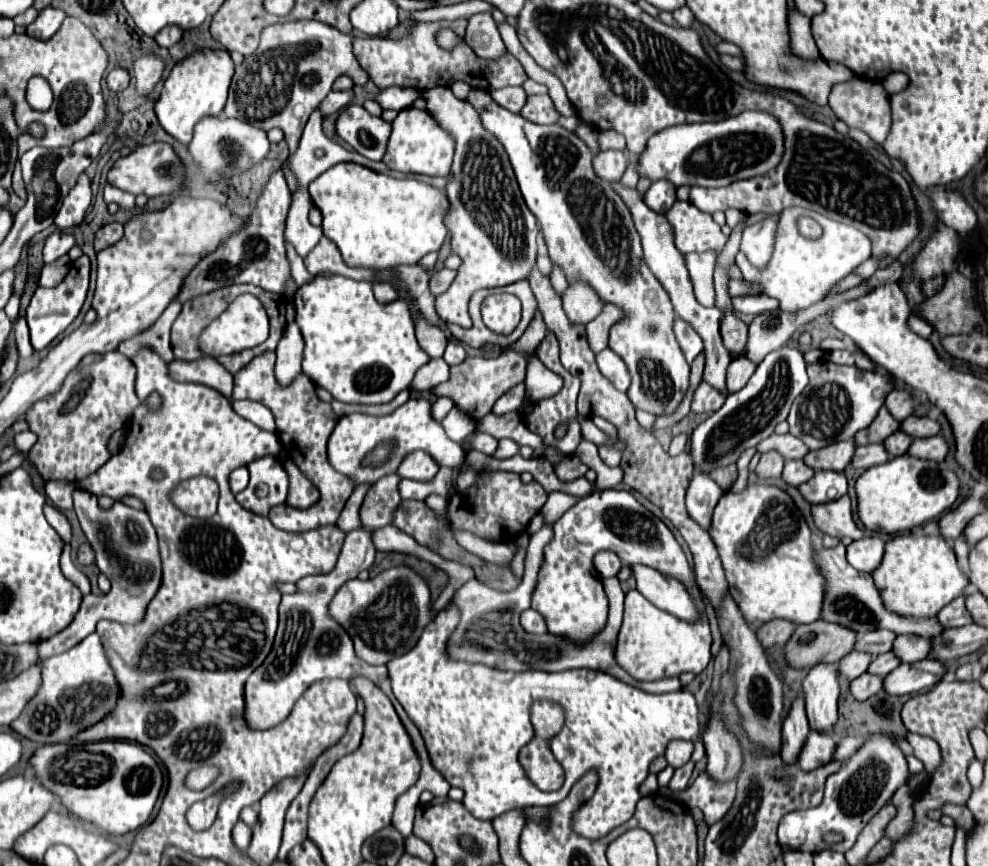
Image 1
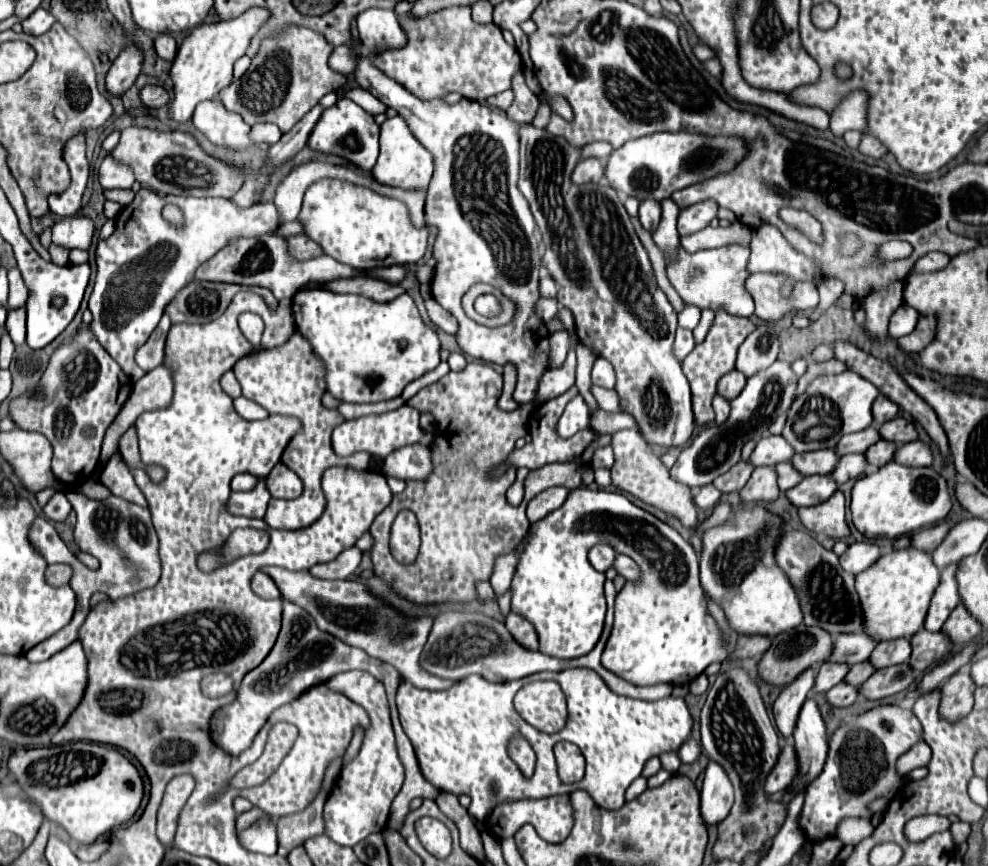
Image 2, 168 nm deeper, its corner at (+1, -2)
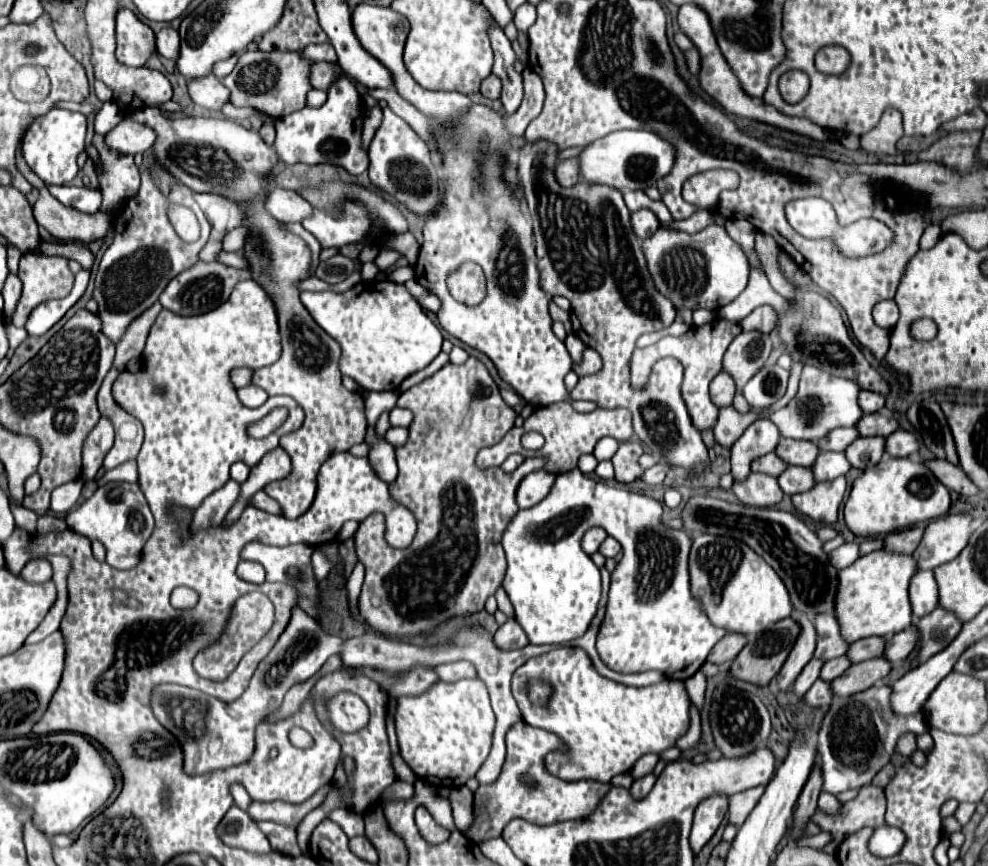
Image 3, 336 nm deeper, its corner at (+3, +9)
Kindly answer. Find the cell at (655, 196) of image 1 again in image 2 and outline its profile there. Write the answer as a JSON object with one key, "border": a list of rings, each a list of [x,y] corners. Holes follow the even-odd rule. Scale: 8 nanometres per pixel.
{"border":[[[644,200],[640,202],[640,222],[646,230],[654,230],[660,222],[660,216],[662,216],[662,210],[660,210],[660,202],[658,200]]]}

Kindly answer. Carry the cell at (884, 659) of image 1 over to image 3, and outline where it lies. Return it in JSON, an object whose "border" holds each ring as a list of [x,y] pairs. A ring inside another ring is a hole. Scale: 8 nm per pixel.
{"border":[[[838,657],[838,659],[832,659],[832,661],[826,661],[824,665],[822,665],[822,679],[824,681],[832,681],[832,679],[836,679],[836,677],[840,677],[840,673],[842,671],[846,671],[850,667],[850,661],[848,661],[848,657]]]}

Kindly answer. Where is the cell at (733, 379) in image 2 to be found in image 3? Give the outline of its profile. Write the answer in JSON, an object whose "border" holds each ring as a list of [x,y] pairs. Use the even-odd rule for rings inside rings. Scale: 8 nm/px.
{"border":[[[718,373],[714,377],[714,381],[710,383],[710,397],[712,397],[712,403],[718,405],[722,409],[722,405],[732,405],[732,399],[734,399],[734,393],[736,393],[736,385],[734,385],[734,379],[728,375],[728,373]]]}

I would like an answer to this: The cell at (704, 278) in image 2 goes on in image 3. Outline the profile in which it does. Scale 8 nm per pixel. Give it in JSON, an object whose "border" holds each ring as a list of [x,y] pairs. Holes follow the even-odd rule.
{"border":[[[710,225],[696,235],[660,227],[642,243],[642,249],[656,289],[664,293],[664,297],[668,297],[678,311],[686,307],[692,311],[716,311],[732,303],[748,285],[748,259],[720,225]]]}

